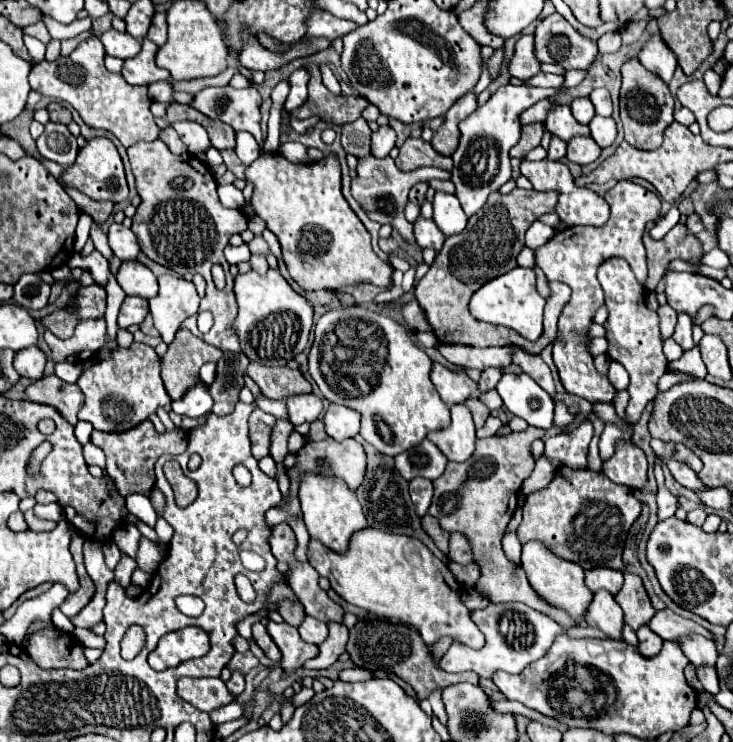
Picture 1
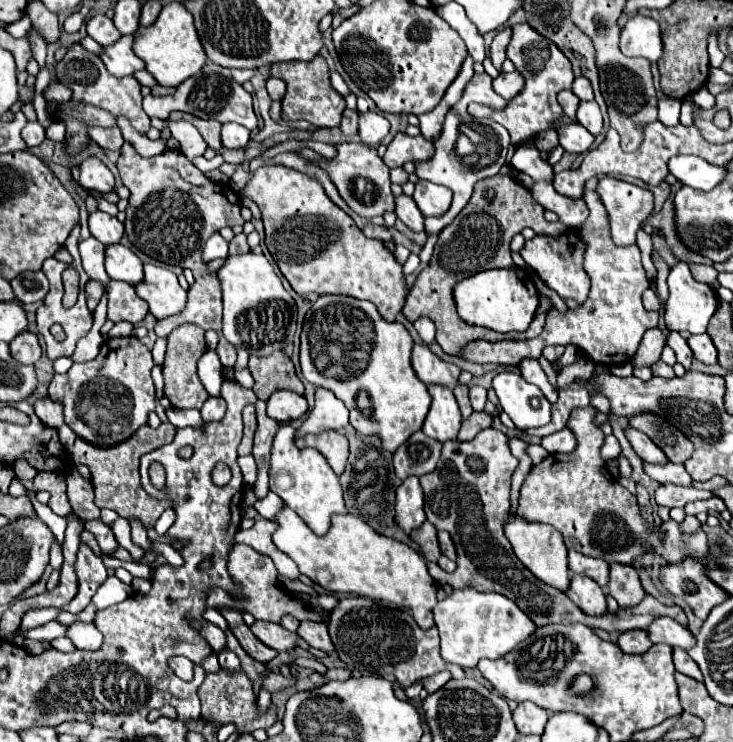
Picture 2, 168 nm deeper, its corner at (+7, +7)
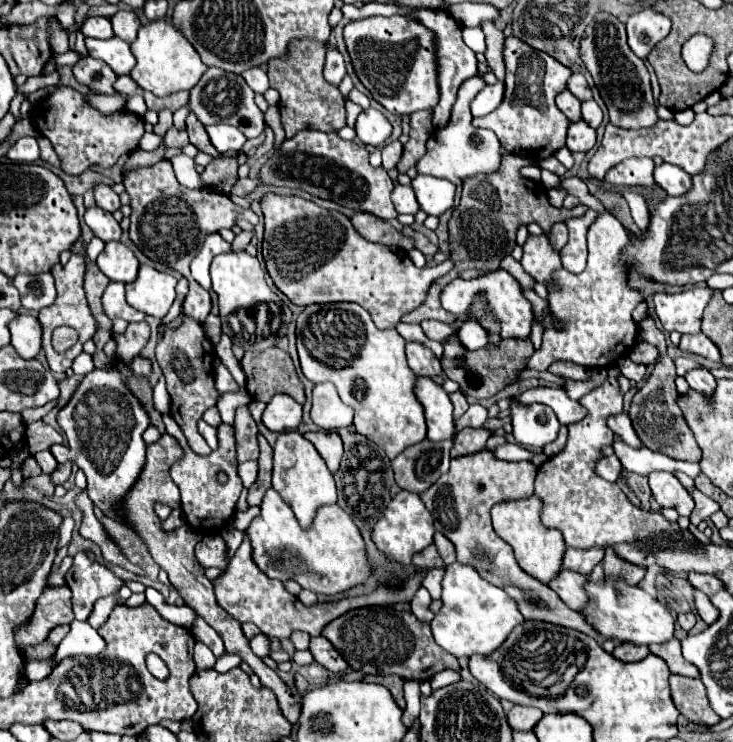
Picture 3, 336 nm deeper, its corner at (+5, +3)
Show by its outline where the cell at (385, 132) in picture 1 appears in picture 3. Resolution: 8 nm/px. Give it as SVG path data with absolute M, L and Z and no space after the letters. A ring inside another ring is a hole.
M374 108L362 110L358 114L358 120L356 120L354 130L356 130L358 138L364 144L370 144L370 146L382 146L386 142L386 138L392 134L392 126L386 120L386 116L380 114Z

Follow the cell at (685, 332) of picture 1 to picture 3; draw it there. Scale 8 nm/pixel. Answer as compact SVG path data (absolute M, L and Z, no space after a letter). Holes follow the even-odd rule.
M690 370L686 374L686 380L692 390L696 390L704 396L704 400L708 400L708 402L712 400L712 396L716 392L716 378L710 374L710 370Z

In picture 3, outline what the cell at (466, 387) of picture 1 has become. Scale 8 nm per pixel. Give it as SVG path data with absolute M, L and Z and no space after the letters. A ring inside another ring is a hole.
M406 342L406 360L416 376L434 376L442 374L440 360L432 354L432 350L418 342Z

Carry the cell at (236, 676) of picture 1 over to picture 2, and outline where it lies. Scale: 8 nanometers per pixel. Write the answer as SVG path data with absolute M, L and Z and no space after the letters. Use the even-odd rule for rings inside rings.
M230 650L218 652L218 662L220 662L220 666L222 666L224 670L228 670L228 672L240 670L240 660L238 660L238 656L236 656L234 652L230 652Z

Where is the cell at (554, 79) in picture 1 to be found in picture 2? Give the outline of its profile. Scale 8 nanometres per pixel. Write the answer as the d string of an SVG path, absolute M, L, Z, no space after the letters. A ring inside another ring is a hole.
M510 72L510 74L500 74L494 80L494 90L504 96L506 100L512 100L512 96L520 94L520 88L524 88L524 76L520 76L520 72Z

